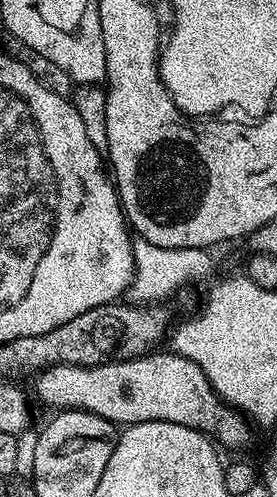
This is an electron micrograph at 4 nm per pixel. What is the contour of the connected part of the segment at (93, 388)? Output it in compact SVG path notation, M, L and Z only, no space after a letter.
M149 352L142 358L101 366L50 366L35 375L36 394L46 405L56 406L57 411L89 410L125 427L139 422L182 424L200 431L221 447L242 445L249 423L240 411L233 410L214 392L206 372L192 360L186 360L186 356L160 353Z

